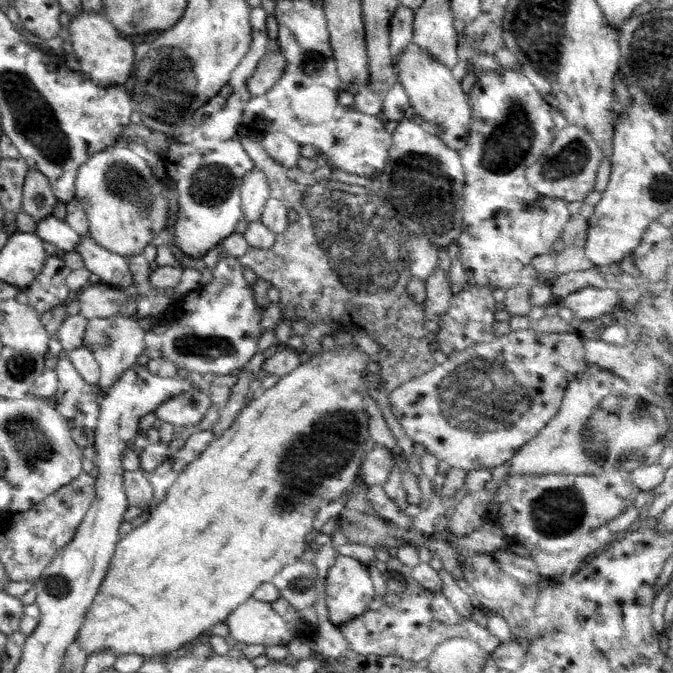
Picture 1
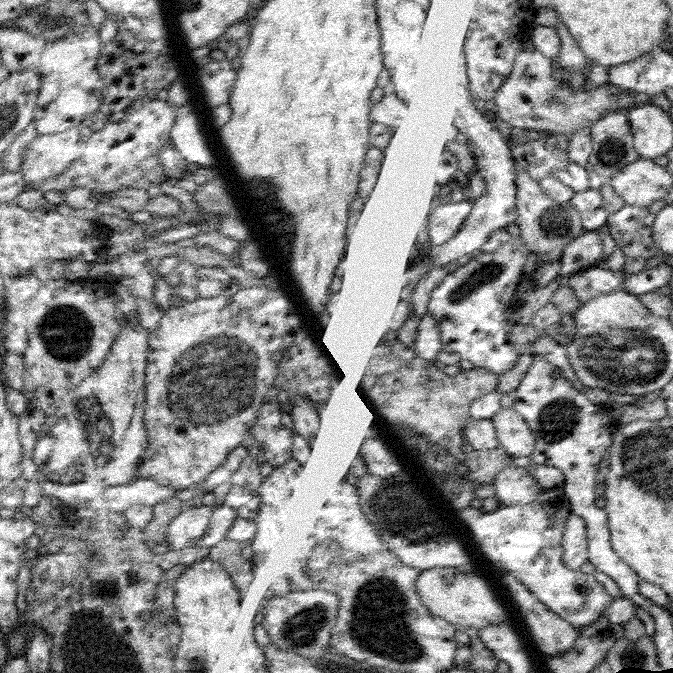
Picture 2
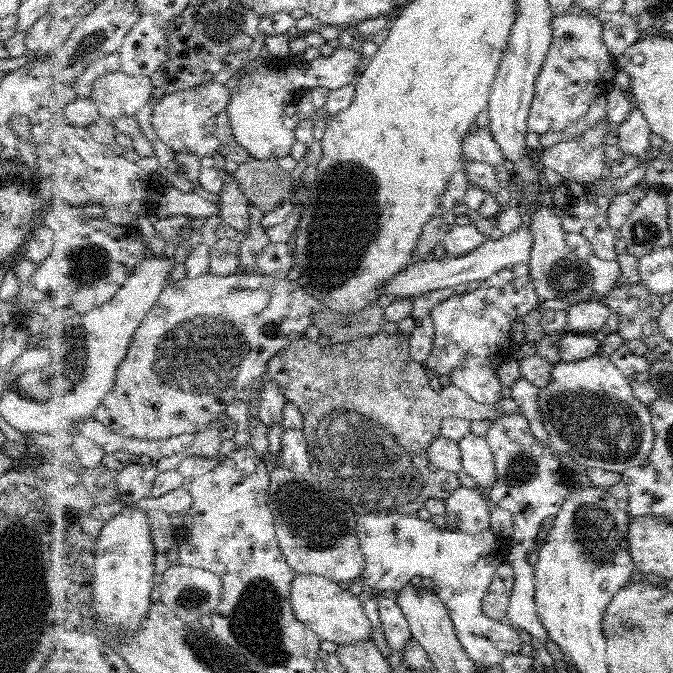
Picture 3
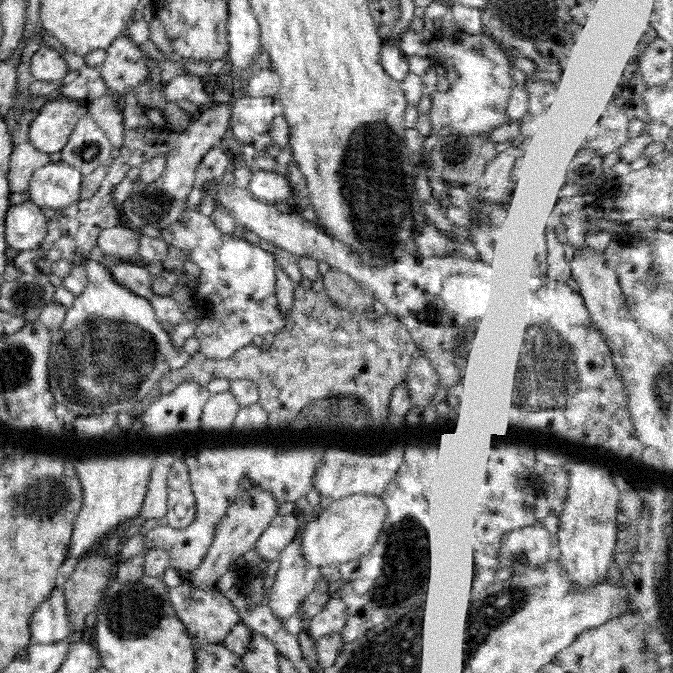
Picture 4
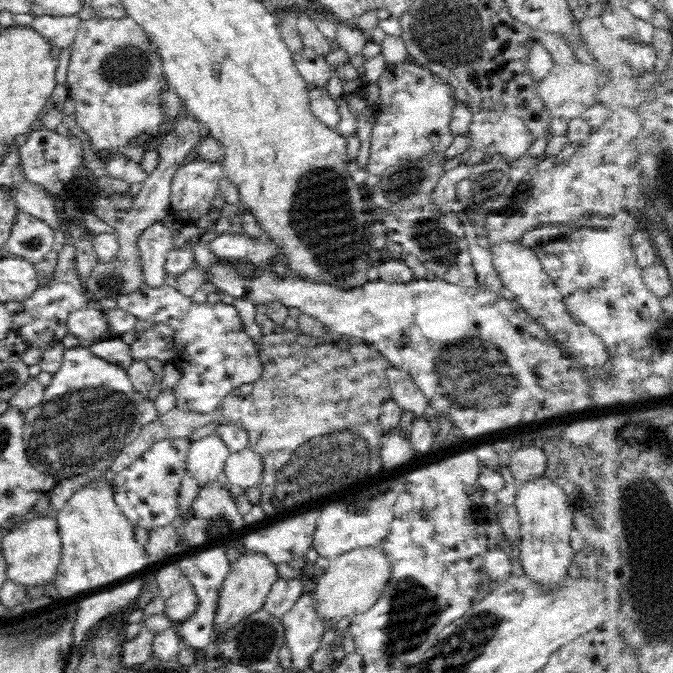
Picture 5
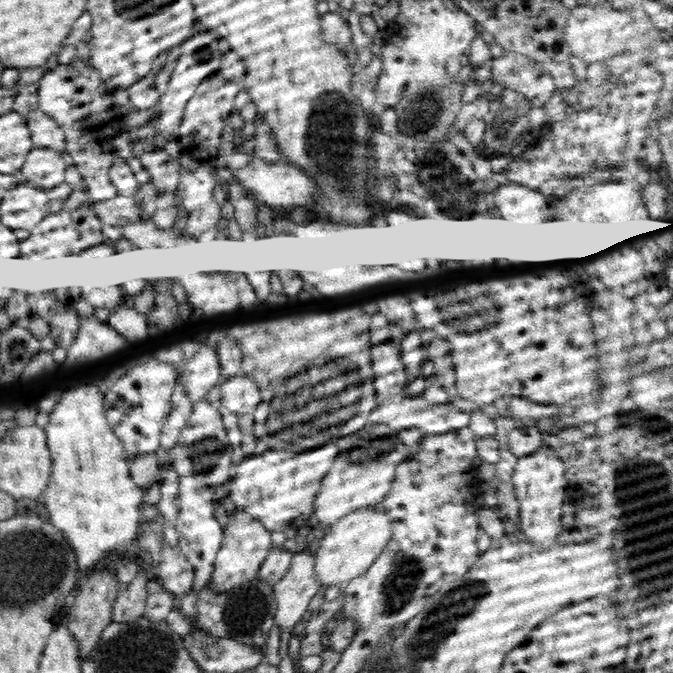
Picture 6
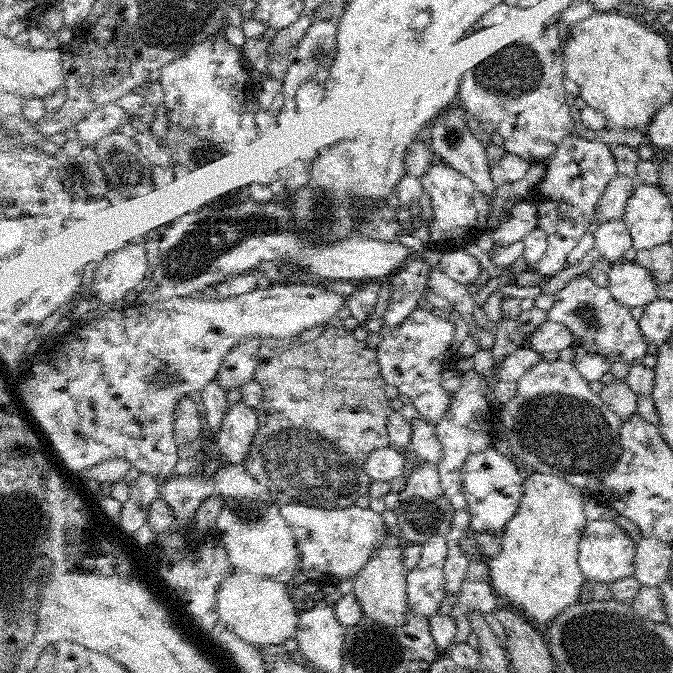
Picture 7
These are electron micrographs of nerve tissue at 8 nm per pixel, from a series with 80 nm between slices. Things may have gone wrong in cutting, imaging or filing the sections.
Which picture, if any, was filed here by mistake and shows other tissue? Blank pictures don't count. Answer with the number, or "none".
none

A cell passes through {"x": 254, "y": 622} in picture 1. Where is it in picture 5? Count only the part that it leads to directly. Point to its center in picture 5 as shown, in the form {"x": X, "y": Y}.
{"x": 415, "y": 106}

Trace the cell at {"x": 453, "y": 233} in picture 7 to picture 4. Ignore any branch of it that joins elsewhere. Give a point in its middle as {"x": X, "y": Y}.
{"x": 248, "y": 116}

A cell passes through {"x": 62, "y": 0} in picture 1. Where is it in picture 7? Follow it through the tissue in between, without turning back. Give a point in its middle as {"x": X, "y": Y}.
{"x": 654, "y": 558}

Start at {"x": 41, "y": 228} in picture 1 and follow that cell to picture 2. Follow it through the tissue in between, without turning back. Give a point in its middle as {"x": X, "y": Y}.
{"x": 649, "y": 280}

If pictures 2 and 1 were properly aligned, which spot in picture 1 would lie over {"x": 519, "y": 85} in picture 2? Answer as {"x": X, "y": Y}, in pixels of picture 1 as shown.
{"x": 51, "y": 474}

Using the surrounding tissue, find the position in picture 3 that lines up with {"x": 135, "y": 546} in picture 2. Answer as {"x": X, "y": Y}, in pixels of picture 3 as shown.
{"x": 79, "y": 485}

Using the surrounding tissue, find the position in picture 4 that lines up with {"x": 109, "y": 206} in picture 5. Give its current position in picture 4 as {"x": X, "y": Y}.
{"x": 171, "y": 126}

